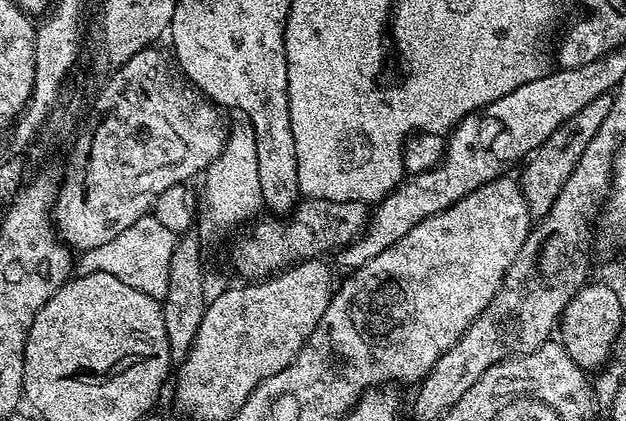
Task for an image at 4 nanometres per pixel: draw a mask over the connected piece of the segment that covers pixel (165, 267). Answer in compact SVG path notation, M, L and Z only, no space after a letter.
M151 214L144 215L106 244L83 251L76 262L77 275L106 272L108 275L118 276L126 284L146 292L154 299L163 299L169 284L170 258L173 256L175 239L175 231L166 228Z

